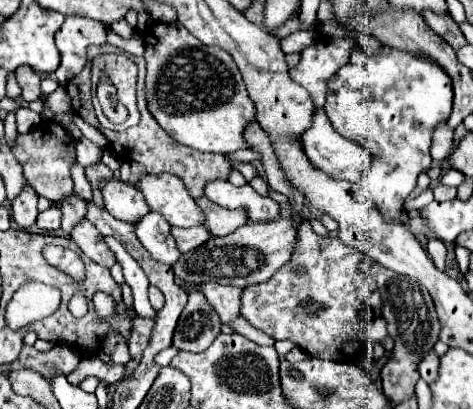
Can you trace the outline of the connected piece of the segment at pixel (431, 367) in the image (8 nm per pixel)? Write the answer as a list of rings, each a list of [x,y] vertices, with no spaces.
[[[428,352],[428,356],[424,356],[424,360],[420,362],[420,378],[426,382],[426,384],[432,384],[436,378],[438,378],[438,356],[432,352]]]

